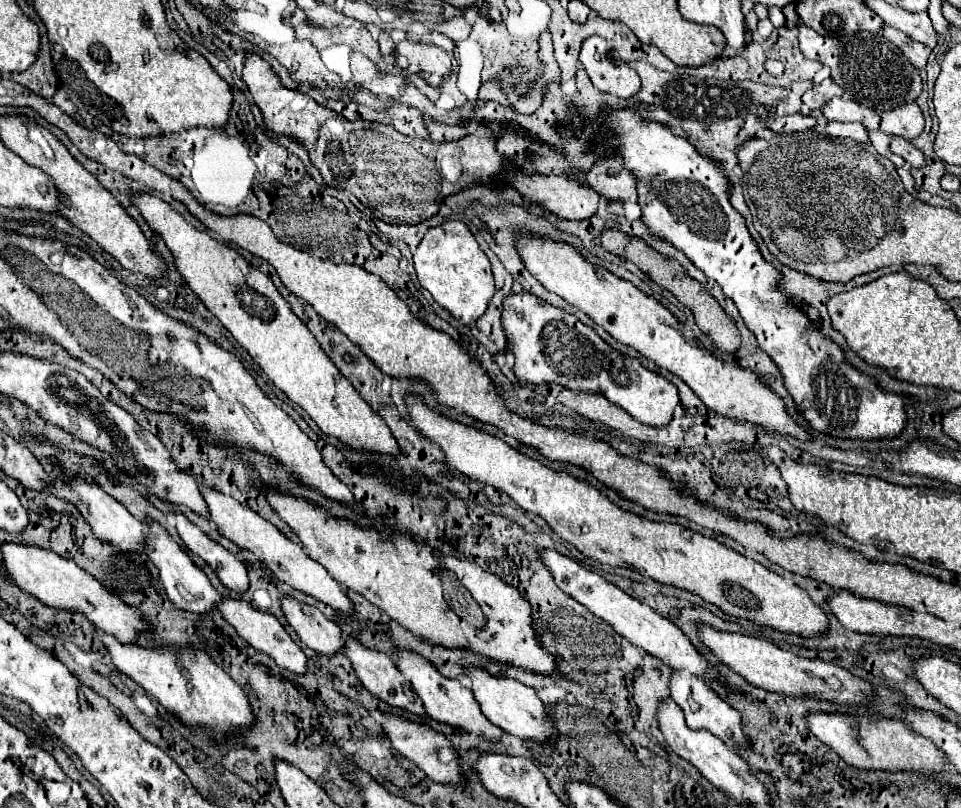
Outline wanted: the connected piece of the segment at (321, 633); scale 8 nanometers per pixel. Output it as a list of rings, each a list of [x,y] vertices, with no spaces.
[[[282,596],[282,610],[286,614],[288,624],[296,630],[296,634],[308,648],[324,656],[334,656],[342,652],[344,634],[340,626],[328,620],[318,608]]]

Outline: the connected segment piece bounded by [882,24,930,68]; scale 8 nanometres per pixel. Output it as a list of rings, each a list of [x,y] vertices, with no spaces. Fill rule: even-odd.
[[[882,26],[882,34],[894,42],[904,54],[908,54],[908,58],[912,60],[912,64],[916,68],[924,68],[926,62],[928,62],[928,56],[930,56],[930,48],[928,46],[920,46],[920,42],[908,38],[904,32],[896,30],[896,28],[890,28],[890,26]]]

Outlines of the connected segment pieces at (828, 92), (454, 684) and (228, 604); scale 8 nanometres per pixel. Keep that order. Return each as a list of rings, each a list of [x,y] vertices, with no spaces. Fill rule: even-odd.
[[[826,78],[824,82],[806,90],[802,96],[802,102],[812,110],[812,108],[822,108],[824,102],[828,102],[832,96],[842,96],[842,94],[844,90],[832,78]]]
[[[400,652],[396,664],[398,664],[400,672],[410,680],[416,694],[422,698],[424,708],[432,720],[438,720],[440,724],[448,724],[452,728],[460,728],[464,732],[480,734],[480,736],[488,738],[490,742],[498,742],[502,738],[504,730],[500,730],[498,726],[492,726],[492,722],[488,722],[488,718],[484,718],[480,704],[472,698],[470,688],[462,686],[458,680],[446,680],[426,658],[422,658],[420,654],[414,654],[414,652]]]
[[[224,598],[222,604],[218,606],[218,610],[222,612],[222,616],[236,628],[236,632],[256,650],[268,654],[272,660],[276,660],[276,664],[284,670],[292,670],[294,674],[306,674],[306,664],[308,664],[308,658],[306,654],[298,648],[298,644],[290,638],[290,634],[284,630],[284,626],[276,620],[276,616],[268,614],[268,612],[262,612],[262,610],[256,610],[252,608],[248,602],[242,602],[242,600],[232,600],[232,598]]]

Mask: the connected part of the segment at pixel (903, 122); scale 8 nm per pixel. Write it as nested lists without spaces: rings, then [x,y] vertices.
[[[912,102],[900,108],[894,108],[890,112],[884,112],[880,120],[880,130],[892,136],[914,140],[924,130],[924,116],[922,116],[920,106]]]

